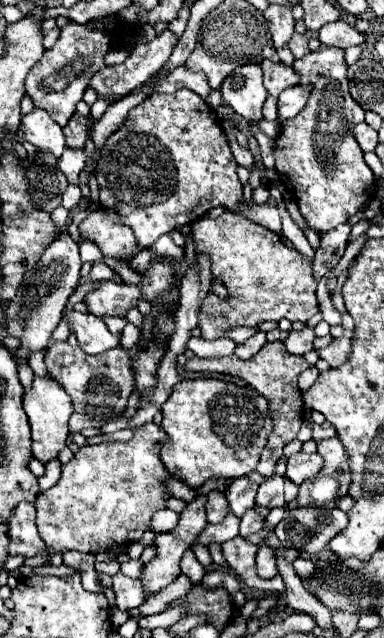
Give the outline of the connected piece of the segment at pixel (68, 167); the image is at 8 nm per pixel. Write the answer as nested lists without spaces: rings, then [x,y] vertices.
[[[66,148],[57,161],[56,168],[67,178],[68,183],[78,185],[79,175],[86,166],[87,156],[84,151],[75,151]]]

